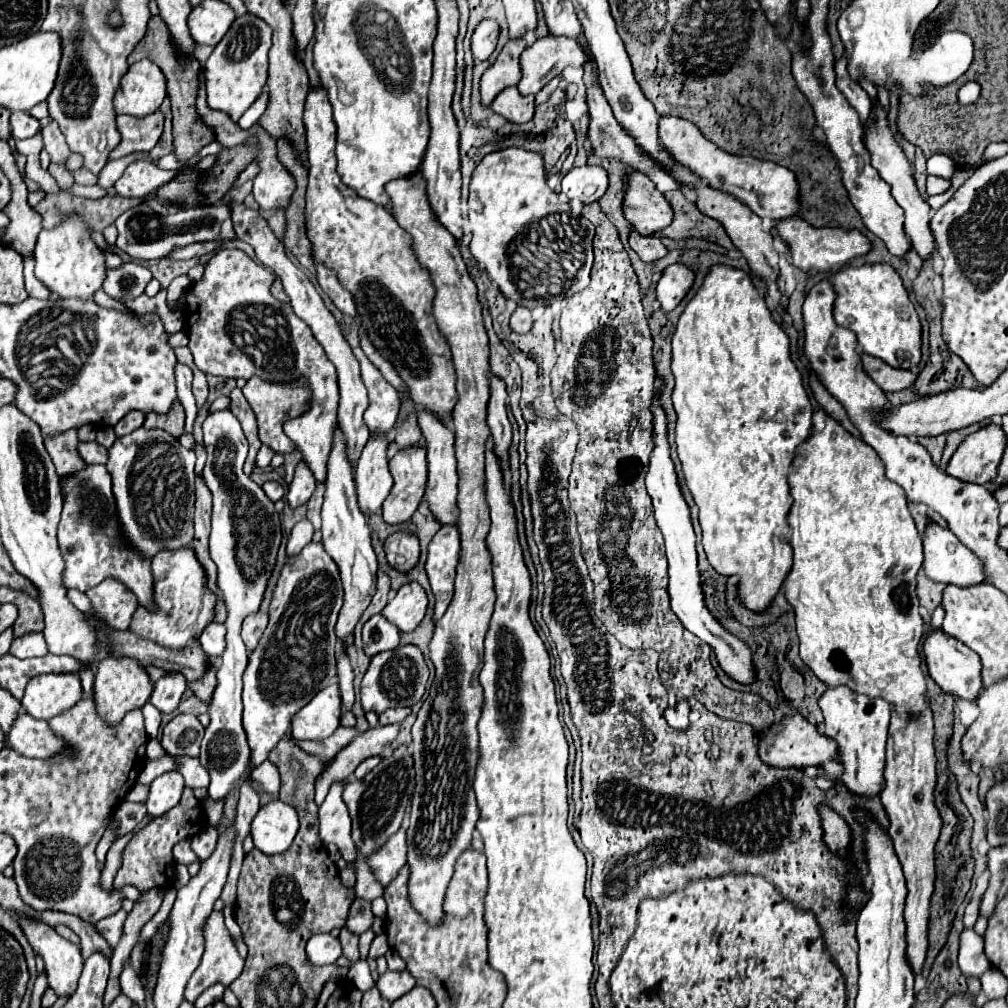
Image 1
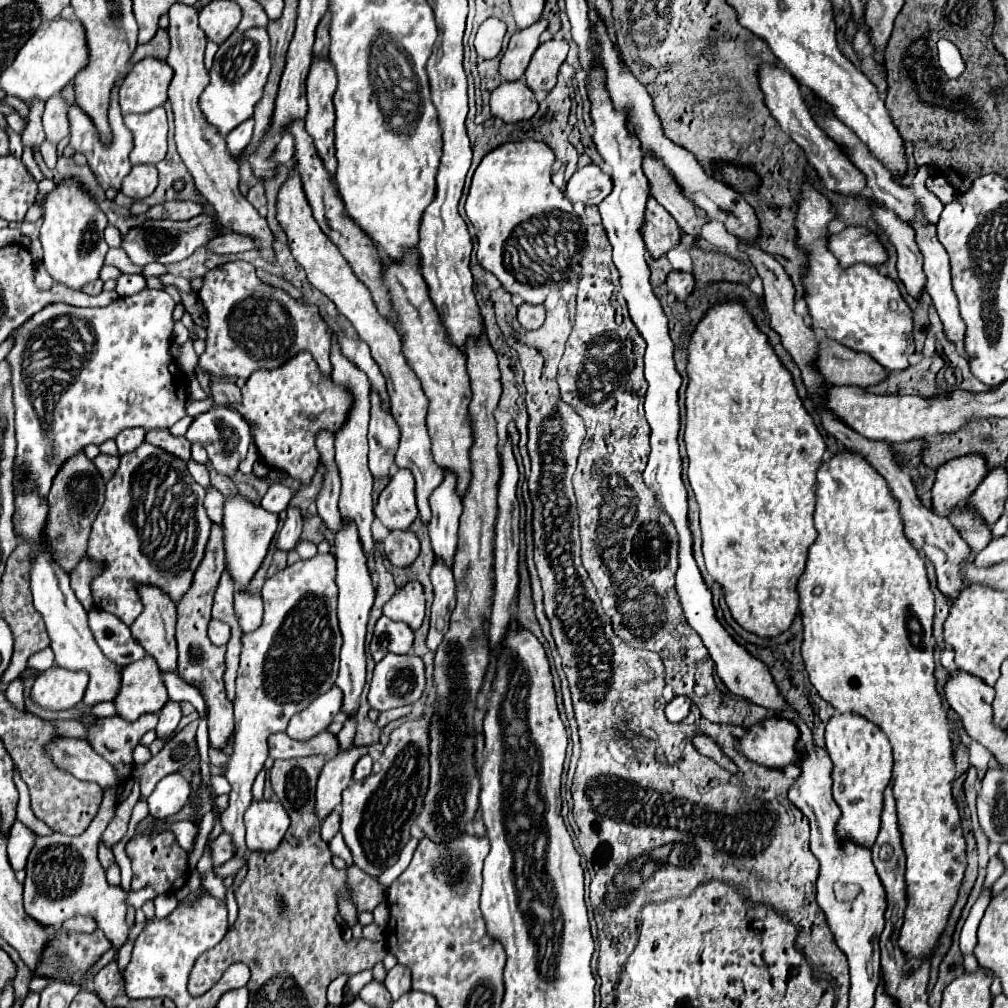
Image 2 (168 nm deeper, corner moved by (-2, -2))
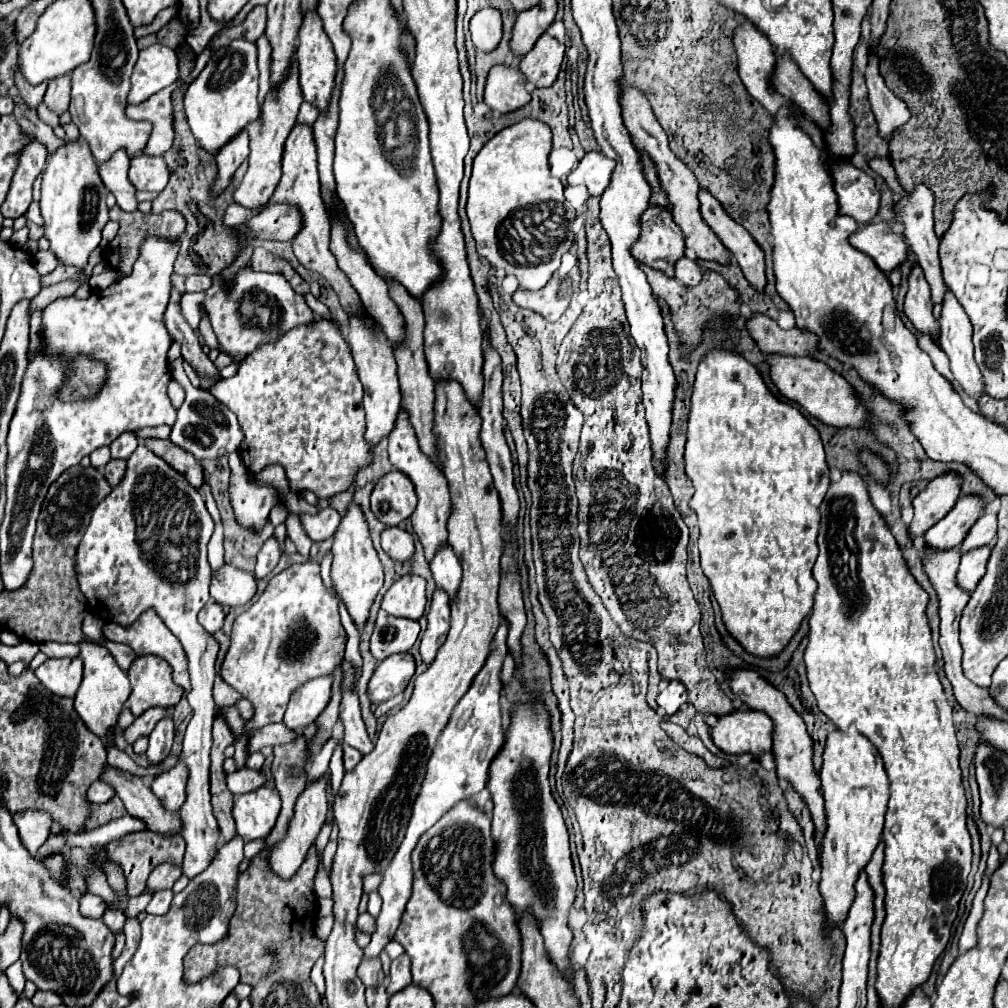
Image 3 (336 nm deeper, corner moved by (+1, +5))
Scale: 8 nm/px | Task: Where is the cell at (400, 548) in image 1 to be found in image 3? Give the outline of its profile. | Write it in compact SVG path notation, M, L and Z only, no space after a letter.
M386 528L382 532L382 548L384 552L396 560L396 562L406 562L414 556L414 538L402 528Z

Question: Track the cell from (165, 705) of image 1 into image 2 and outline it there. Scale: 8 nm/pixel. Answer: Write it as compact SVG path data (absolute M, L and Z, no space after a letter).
M167 701L163 705L163 709L159 711L159 723L155 727L157 737L163 737L163 739L171 737L175 733L175 729L177 729L179 721L181 721L181 703Z

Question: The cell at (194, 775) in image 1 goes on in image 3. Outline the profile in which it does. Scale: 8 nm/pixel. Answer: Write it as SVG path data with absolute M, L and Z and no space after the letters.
M240 768L238 772L234 774L228 774L226 776L226 782L228 782L228 788L230 792L234 792L236 796L242 794L242 792L250 792L258 786L264 786L266 784L266 776L260 772L260 770L250 770L250 768Z

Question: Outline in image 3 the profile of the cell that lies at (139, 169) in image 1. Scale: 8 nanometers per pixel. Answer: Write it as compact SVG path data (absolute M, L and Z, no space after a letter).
M136 156L130 162L130 182L138 190L162 192L168 184L170 168L162 156Z

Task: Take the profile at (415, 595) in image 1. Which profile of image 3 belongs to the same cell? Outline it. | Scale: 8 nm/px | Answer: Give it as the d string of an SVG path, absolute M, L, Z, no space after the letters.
M416 574L398 578L382 598L382 610L392 616L418 620L426 606L426 580Z

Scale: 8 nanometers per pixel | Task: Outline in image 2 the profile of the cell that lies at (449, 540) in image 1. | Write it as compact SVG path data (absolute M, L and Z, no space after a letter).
M443 559L433 561L429 575L431 575L435 599L431 605L431 629L427 635L427 647L435 651L437 645L441 643L443 633L449 627L449 617L455 607L455 581L451 569L445 565Z

